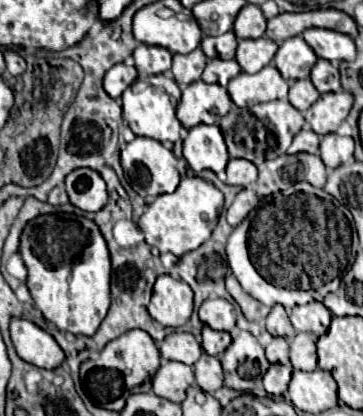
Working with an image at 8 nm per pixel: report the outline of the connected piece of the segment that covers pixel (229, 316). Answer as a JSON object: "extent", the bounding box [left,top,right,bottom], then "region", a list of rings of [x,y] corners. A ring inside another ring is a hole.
{"extent":[199,298,235,330],"region":[[[215,298],[215,300],[205,300],[199,308],[199,318],[203,324],[207,324],[213,330],[233,330],[235,326],[235,310],[233,306],[223,300],[223,298]]]}

